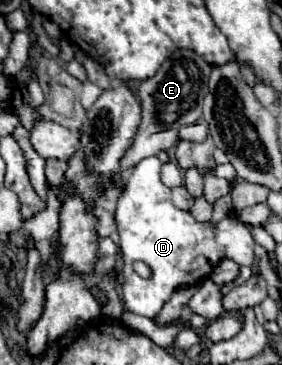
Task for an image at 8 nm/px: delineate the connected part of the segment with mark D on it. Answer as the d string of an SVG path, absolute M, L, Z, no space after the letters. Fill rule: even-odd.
M150 156L150 158L142 158L126 176L126 186L118 198L118 208L116 208L116 226L118 226L118 244L120 250L124 254L124 272L122 272L122 306L126 312L132 314L140 314L146 318L156 318L160 314L160 308L170 300L172 292L180 286L194 286L202 280L206 280L212 272L212 268L224 260L230 258L234 262L238 262L240 266L252 266L254 262L254 240L250 236L250 232L242 226L236 224L232 218L224 218L222 222L218 222L216 226L200 224L192 218L190 212L178 210L172 204L170 198L170 188L164 186L160 182L160 160L158 156ZM134 260L142 260L144 264L148 264L152 276L150 278L140 278L134 270L132 270L132 262Z

